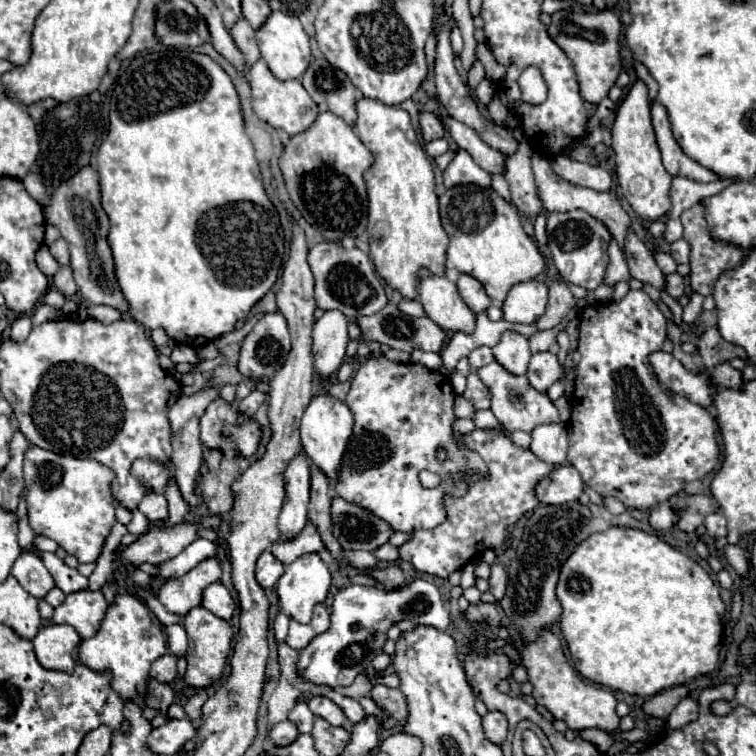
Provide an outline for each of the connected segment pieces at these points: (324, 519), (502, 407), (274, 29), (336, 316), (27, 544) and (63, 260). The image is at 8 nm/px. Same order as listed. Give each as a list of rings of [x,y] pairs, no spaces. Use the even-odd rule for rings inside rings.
[[[312,466],[312,478],[310,478],[310,510],[308,510],[308,518],[310,522],[318,528],[326,548],[332,552],[332,556],[346,564],[344,558],[344,550],[340,548],[338,540],[334,540],[332,536],[332,518],[330,518],[330,500],[334,498],[332,492],[332,484],[330,478]]]
[[[496,360],[492,364],[476,370],[476,374],[490,388],[490,392],[492,392],[492,412],[502,422],[504,430],[508,430],[508,432],[514,432],[514,430],[532,432],[538,424],[558,422],[558,410],[552,404],[552,400],[546,394],[530,388],[530,382],[528,382],[526,376],[508,374]]]
[[[272,12],[266,22],[256,30],[256,42],[260,46],[262,58],[268,62],[272,74],[280,80],[300,78],[310,64],[310,38],[304,32],[300,20],[296,16],[288,16],[284,12]]]
[[[326,310],[324,316],[316,322],[312,338],[316,374],[320,378],[326,378],[340,368],[346,354],[346,344],[350,340],[346,316],[338,310]]]
[[[26,516],[20,520],[18,526],[20,526],[20,534],[18,534],[20,548],[22,548],[22,550],[34,550],[34,532],[32,532],[32,528],[28,526]]]
[[[56,240],[56,242],[52,242],[50,246],[50,252],[52,252],[52,256],[58,260],[58,264],[68,264],[70,262],[70,252],[68,252],[68,244],[66,244],[66,240]]]

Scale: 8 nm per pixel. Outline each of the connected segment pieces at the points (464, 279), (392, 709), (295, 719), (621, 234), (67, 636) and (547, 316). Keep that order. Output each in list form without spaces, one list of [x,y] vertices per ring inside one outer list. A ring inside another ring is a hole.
[[[460,274],[458,292],[460,292],[462,300],[466,302],[466,306],[476,314],[486,312],[486,308],[490,306],[490,298],[488,298],[484,286],[476,278],[472,278],[468,274]]]
[[[376,684],[370,690],[370,698],[384,710],[386,716],[404,722],[408,716],[408,708],[406,708],[406,698],[402,696],[402,692],[398,688],[388,688],[384,684]]]
[[[300,700],[300,702],[298,702],[292,710],[290,710],[288,720],[290,720],[292,724],[296,724],[296,728],[298,728],[300,732],[310,732],[310,730],[312,730],[312,720],[314,720],[314,714],[310,712],[308,704],[306,704],[304,700]]]
[[[534,154],[532,158],[532,168],[534,168],[534,176],[536,176],[536,186],[538,186],[538,192],[540,192],[540,198],[544,202],[544,208],[548,212],[568,212],[568,210],[586,210],[590,216],[594,216],[596,220],[600,220],[602,224],[606,224],[612,232],[612,236],[616,238],[618,246],[624,248],[624,242],[626,242],[626,234],[632,226],[632,220],[628,216],[628,212],[622,208],[616,192],[608,190],[608,192],[598,192],[598,190],[592,190],[592,188],[586,188],[586,186],[578,186],[578,184],[570,184],[568,180],[560,178],[552,168],[550,168],[550,162],[546,158],[542,158],[540,154]]]
[[[50,624],[44,626],[36,638],[32,640],[38,662],[46,670],[74,672],[76,660],[72,658],[72,650],[80,644],[78,632],[68,624]]]
[[[564,282],[552,284],[550,292],[548,292],[548,304],[546,304],[546,312],[534,320],[534,326],[538,330],[548,330],[554,328],[556,324],[562,322],[562,318],[576,306],[576,298],[570,294],[568,286]]]

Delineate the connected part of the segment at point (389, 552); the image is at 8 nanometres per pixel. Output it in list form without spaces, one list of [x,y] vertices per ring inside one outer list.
[[[384,544],[382,548],[378,548],[376,552],[374,552],[380,560],[398,560],[400,558],[400,554],[398,554],[398,548],[396,546],[392,546],[392,544]]]

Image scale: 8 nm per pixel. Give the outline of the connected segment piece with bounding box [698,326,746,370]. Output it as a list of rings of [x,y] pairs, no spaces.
[[[706,328],[706,332],[700,336],[698,342],[698,356],[702,358],[706,370],[712,370],[732,358],[742,358],[746,360],[746,352],[742,348],[738,348],[736,344],[730,344],[726,340],[722,340],[722,336],[718,336],[718,328]]]

